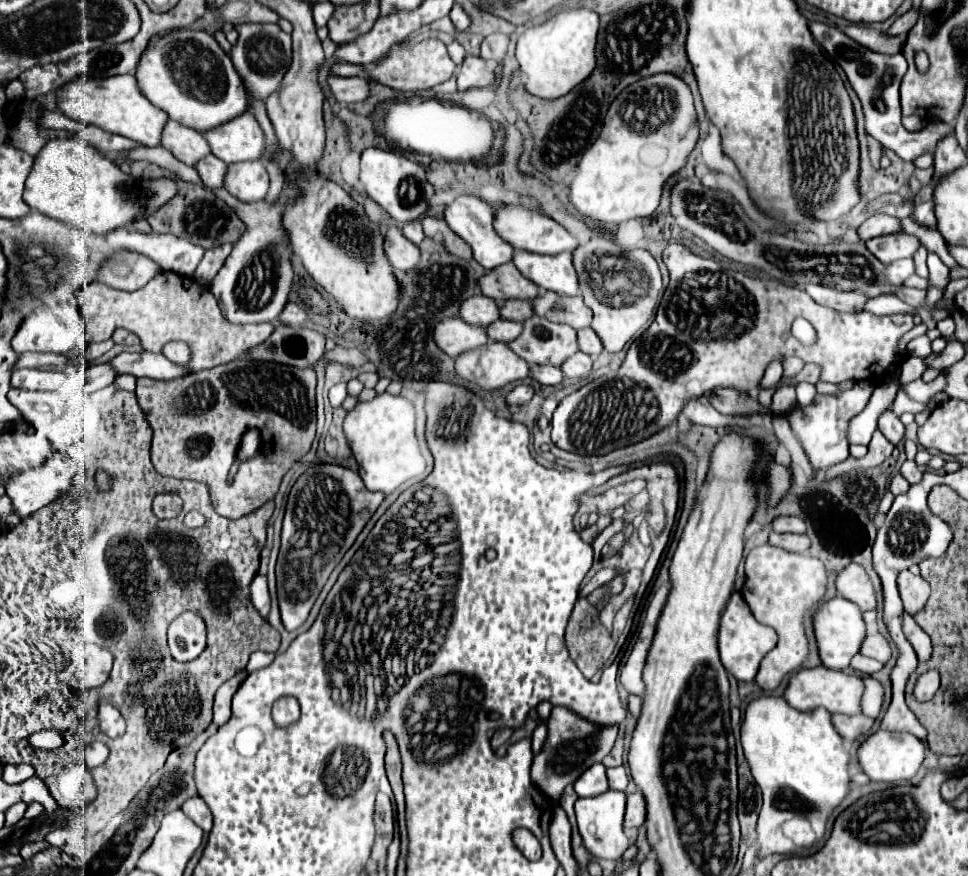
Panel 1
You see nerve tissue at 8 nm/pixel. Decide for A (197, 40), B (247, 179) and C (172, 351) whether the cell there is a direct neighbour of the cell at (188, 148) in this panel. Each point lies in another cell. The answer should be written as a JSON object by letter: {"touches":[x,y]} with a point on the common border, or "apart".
{"A":{"touches":[186,125]},"B":"apart","C":"apart"}

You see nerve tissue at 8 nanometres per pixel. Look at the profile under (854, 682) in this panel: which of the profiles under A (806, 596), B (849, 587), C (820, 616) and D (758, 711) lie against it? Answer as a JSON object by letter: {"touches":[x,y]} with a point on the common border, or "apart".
{"A":{"touches":[795,673]},"B":"apart","C":{"touches":[834,668]},"D":{"touches":[806,711]}}

